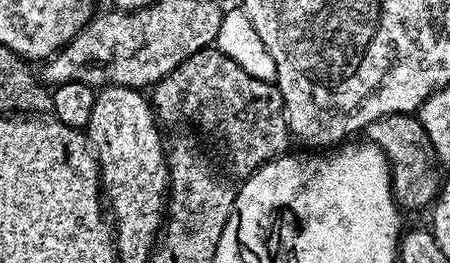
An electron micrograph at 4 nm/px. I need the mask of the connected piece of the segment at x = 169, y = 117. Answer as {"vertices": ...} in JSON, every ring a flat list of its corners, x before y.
{"vertices":[[216,46,191,54,171,74,152,85,151,103,162,125,198,120,209,128,217,128,233,155,233,168,241,178,253,175,268,160,290,151,291,133,285,121,285,103,276,83,261,81,247,74]]}

